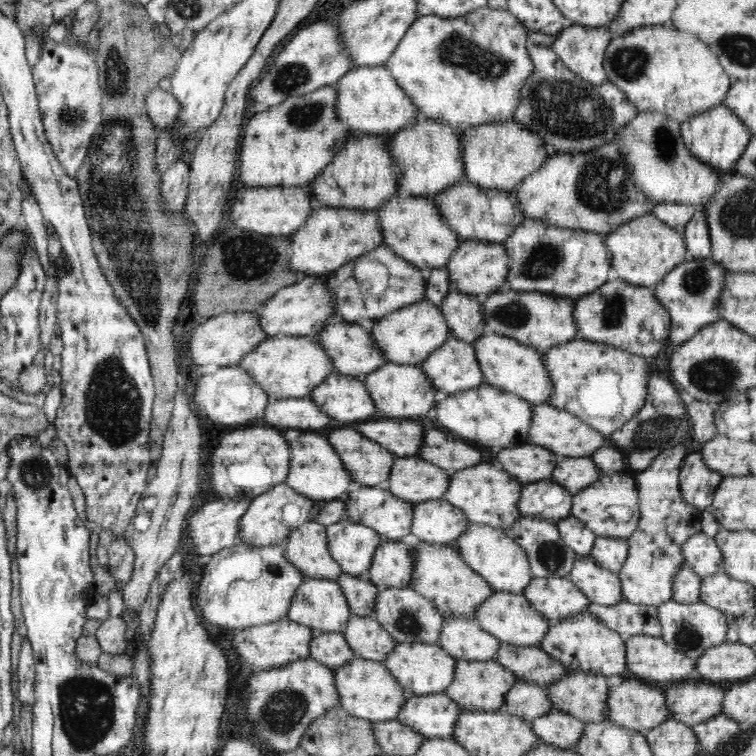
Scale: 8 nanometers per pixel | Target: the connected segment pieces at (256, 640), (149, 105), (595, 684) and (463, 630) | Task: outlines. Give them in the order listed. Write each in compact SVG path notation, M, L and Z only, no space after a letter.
M282 618L276 622L269 622L260 626L251 626L248 629L234 631L232 647L236 654L250 664L254 670L266 671L284 667L295 661L305 660L310 656L310 640L313 632L309 626L302 626L292 622L288 618Z
M154 88L146 93L145 105L148 118L159 130L170 129L177 125L181 106L172 93Z
M572 673L546 686L553 710L570 714L584 723L608 722L606 678L590 673Z
M446 616L438 645L456 661L487 662L495 659L501 642L472 619Z

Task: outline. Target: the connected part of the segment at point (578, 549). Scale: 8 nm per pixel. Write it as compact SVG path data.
M570 515L555 523L560 538L578 556L590 556L597 537L581 520Z

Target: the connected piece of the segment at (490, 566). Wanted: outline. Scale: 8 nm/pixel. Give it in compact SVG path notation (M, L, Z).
M468 522L465 532L453 544L457 547L460 558L484 578L493 591L523 594L534 577L525 550L502 529Z

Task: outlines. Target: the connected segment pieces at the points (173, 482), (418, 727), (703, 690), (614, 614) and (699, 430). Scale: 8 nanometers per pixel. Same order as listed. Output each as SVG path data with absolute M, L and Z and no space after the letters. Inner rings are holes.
M181 381L176 390L172 416L163 439L161 455L157 462L157 475L147 484L145 493L143 494L143 498L154 496L154 498L156 498L157 507L144 508L140 501L136 516L134 516L124 532L125 539L134 551L133 573L128 582L120 585L122 598L124 599L123 608L124 611L126 610L128 612L138 612L142 609L142 606L146 604L146 596L148 596L148 592L150 592L150 584L156 580L156 574L161 572L162 568L164 568L164 564L166 564L166 560L176 552L176 548L178 548L179 543L182 542L181 537L185 535L184 527L187 520L186 518L188 518L188 512L190 512L190 506L192 506L192 498L194 498L197 493L198 470L200 470L201 465L200 440L202 439L202 434L200 420L197 414L194 414L192 406L190 406L191 395L186 394L185 388L182 387L183 384Z
M444 693L408 695L396 719L425 739L448 739L453 736L462 713L462 708Z
M701 679L692 681L680 681L670 684L665 691L666 703L670 708L671 717L681 720L686 726L693 727L694 725L706 722L714 716L722 714L722 702L724 702L724 687L711 682L704 682Z
M624 600L614 606L590 603L587 610L599 618L608 629L618 632L624 642L634 635L662 636L657 615L658 606L632 604Z
M687 397L685 407L693 425L693 443L708 442L718 436L714 420L714 404Z

